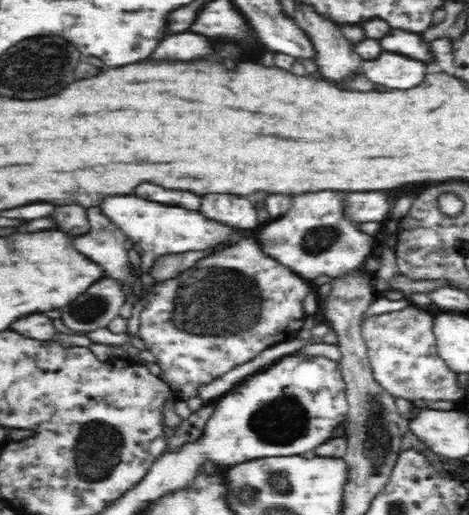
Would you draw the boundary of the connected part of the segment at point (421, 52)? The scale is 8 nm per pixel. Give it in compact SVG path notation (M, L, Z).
M392 29L388 38L382 38L380 42L388 52L404 54L404 56L414 58L426 66L436 64L437 58L435 54L432 54L431 42L428 42L420 32Z

